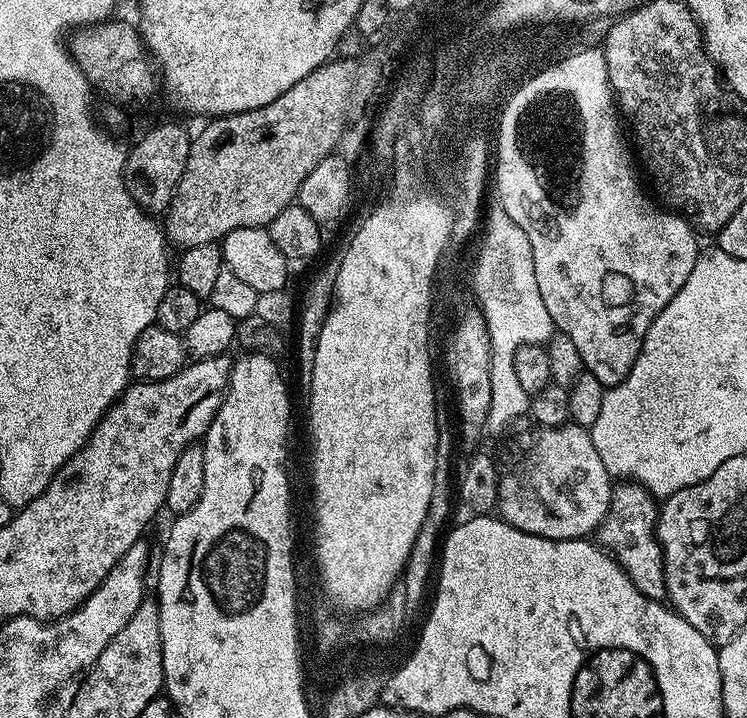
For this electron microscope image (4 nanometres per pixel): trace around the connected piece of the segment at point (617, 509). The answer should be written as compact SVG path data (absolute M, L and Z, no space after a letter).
M620 482L613 487L609 510L598 529L598 543L609 556L620 563L622 570L652 600L663 601L666 596L664 551L656 541L658 500L643 484Z

